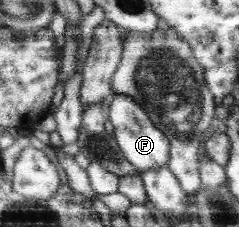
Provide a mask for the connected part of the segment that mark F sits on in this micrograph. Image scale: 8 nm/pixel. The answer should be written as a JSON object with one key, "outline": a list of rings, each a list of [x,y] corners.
{"outline":[[[115,94],[109,106],[109,120],[114,126],[113,141],[119,146],[125,159],[141,171],[157,169],[168,165],[169,139],[151,122],[147,113],[138,102],[123,94]]]}

